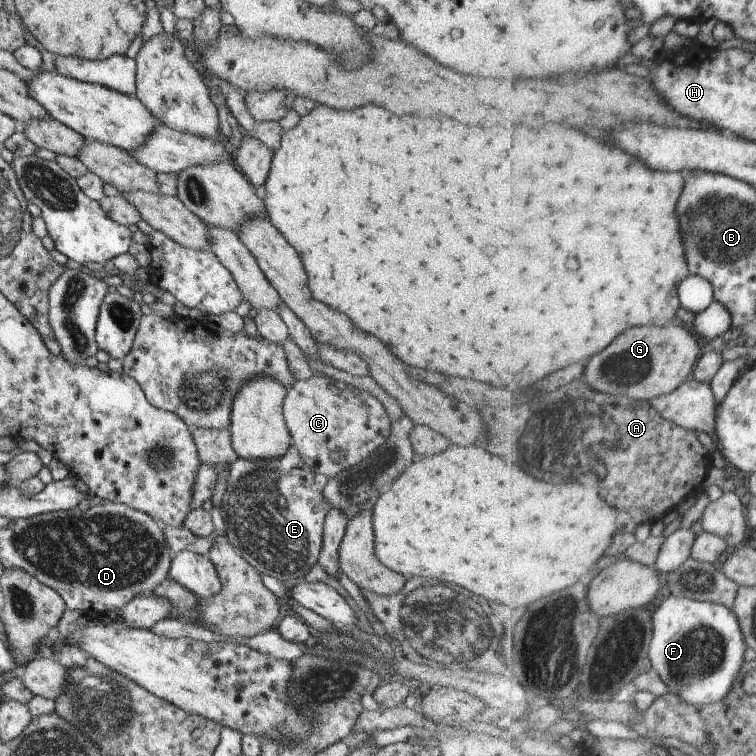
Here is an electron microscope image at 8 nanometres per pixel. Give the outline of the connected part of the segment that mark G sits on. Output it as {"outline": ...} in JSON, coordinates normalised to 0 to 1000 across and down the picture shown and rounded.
{"outline":[[[858,430],[833,434],[816,446],[798,466],[776,476],[770,499],[787,517],[825,524],[841,530],[857,530],[888,521],[915,500],[917,484],[929,471],[929,458],[901,431]]]}

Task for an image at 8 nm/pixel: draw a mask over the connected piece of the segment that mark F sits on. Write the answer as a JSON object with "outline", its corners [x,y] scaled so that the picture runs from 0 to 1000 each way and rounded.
{"outline":[[[880,786],[873,794],[870,804],[865,808],[864,825],[864,844],[860,849],[860,872],[865,881],[864,885],[872,892],[872,896],[882,910],[888,915],[896,918],[902,927],[907,927],[911,931],[946,931],[946,929],[951,929],[951,926],[963,922],[968,907],[980,901],[983,894],[981,884],[987,876],[983,868],[985,868],[985,857],[989,856],[989,852],[985,849],[984,835],[980,831],[979,819],[968,804],[940,795],[923,795],[911,790],[897,790],[888,786]]]}

